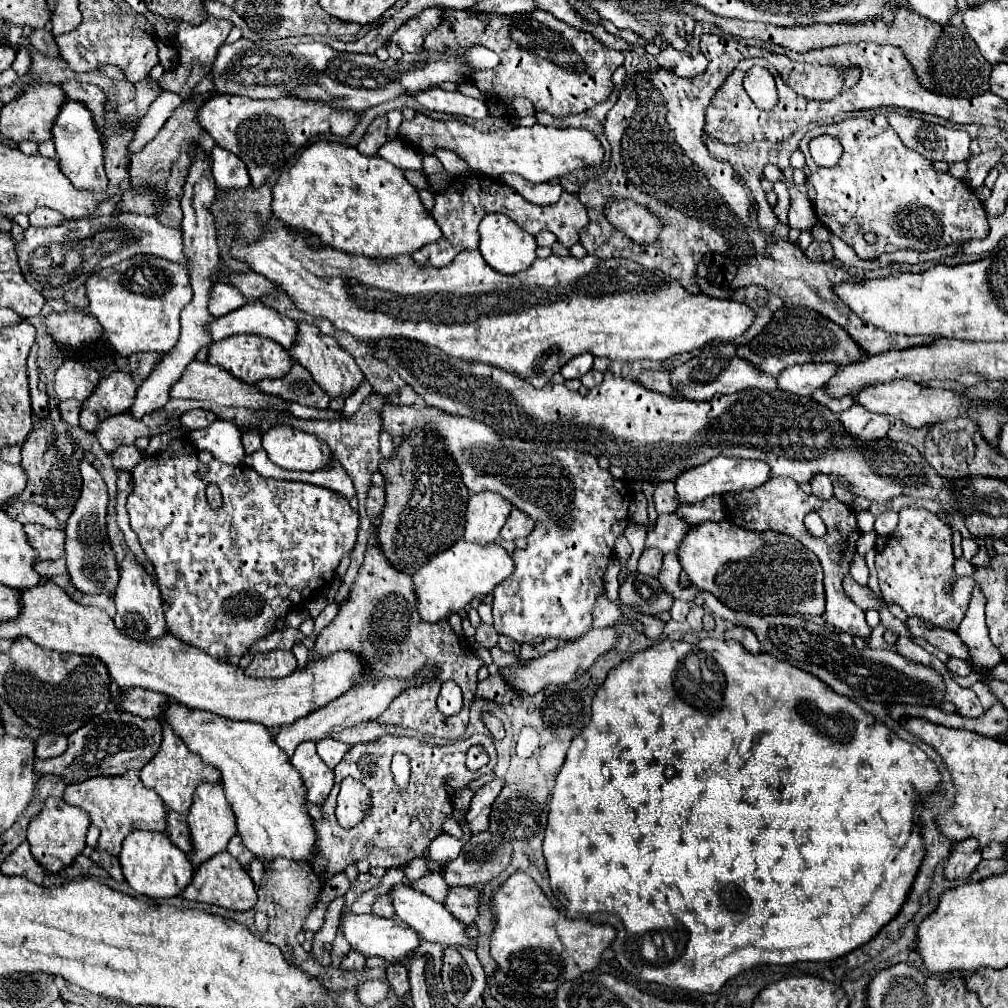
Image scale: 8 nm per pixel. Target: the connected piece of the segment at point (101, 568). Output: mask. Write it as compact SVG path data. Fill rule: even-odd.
M82 460L80 464L82 492L74 506L74 512L68 518L66 526L66 564L70 580L82 594L106 594L112 596L118 586L118 562L110 546L106 512L108 512L108 490L100 472Z

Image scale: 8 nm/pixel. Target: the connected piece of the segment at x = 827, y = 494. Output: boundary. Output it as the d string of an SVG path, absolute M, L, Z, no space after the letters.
M816 478L816 482L810 482L812 486L812 494L816 498L832 498L834 496L834 486L830 482L830 478Z

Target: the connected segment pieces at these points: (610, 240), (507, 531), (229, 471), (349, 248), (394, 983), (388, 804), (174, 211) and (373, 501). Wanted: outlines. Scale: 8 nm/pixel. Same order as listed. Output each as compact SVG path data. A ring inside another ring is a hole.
M704 34L700 44L704 46L704 56L710 60L702 76L680 78L664 68L656 72L636 72L626 78L618 102L606 114L604 134L612 146L608 170L582 184L578 192L578 198L584 202L590 218L588 226L580 232L580 244L586 252L598 254L598 258L632 258L642 266L662 270L676 278L688 292L702 292L696 282L698 264L706 258L720 256L724 260L724 280L728 288L738 290L742 286L756 284L766 288L770 294L780 296L786 306L812 308L844 326L844 330L860 342L866 354L930 344L934 338L890 336L860 320L848 306L844 306L836 294L832 294L832 286L836 282L852 280L852 276L830 262L810 260L798 244L788 244L776 234L766 236L760 230L750 188L742 182L742 176L732 168L732 164L712 158L704 144L704 110L714 92L742 58L774 58L774 66L782 80L796 94L818 102L832 100L844 90L856 86L860 80L860 66L846 66L840 70L836 64L796 62L784 54L746 46L718 34ZM634 116L640 118L638 124L634 124ZM610 198L630 198L656 214L664 226L660 238L650 246L640 246L622 232L614 230L602 214L602 204Z
M514 508L508 522L504 524L500 536L504 540L516 540L516 538L526 538L530 532L532 532L532 520L524 512Z
M172 438L164 452L142 458L132 470L132 480L134 490L126 504L130 526L154 566L158 586L164 586L166 630L180 642L194 644L222 662L228 656L242 658L254 642L274 632L276 622L286 618L290 610L318 598L324 586L334 580L340 560L356 544L358 512L342 494L314 484L262 478L244 464L224 466L216 460L202 464L198 452L188 446L188 438ZM204 480L214 482L222 492L224 506L218 510L208 506Z
M314 142L298 162L278 178L272 212L294 228L306 228L336 250L370 258L410 256L442 238L442 230L424 208L418 190L394 164L364 156L336 142Z
M396 962L396 964L390 964L386 968L386 976L388 976L388 984L390 988L396 992L398 998L404 998L410 990L410 984L408 984L408 970L402 962Z
M474 734L450 746L430 746L418 738L408 738L408 736L402 736L402 738L382 736L376 742L354 744L350 752L342 758L342 762L334 768L336 786L332 788L326 802L320 804L322 818L314 820L312 824L316 830L316 846L314 846L312 860L310 860L312 868L318 872L320 880L328 882L334 874L342 872L348 864L356 864L362 858L366 858L370 866L382 866L382 868L398 868L398 866L410 864L414 858L424 854L428 844L438 834L442 834L440 830L442 818L452 814L452 806L448 802L448 790L466 788L470 780L490 774L494 764L496 764L494 742L490 736L484 736L484 734ZM474 744L480 744L486 750L486 754L490 756L490 762L482 766L480 770L470 772L466 768L466 752ZM396 752L410 756L411 776L406 790L400 790L394 784L394 778L390 772L390 760ZM348 776L368 786L370 808L364 810L362 822L358 822L354 828L346 829L338 824L334 810L336 810L340 780ZM368 842L374 844L372 852L366 850Z
M198 98L196 102L188 102L182 104L180 108L176 108L176 112L168 118L168 122L162 126L162 130L158 132L158 136L154 140L150 140L140 152L136 152L132 156L132 178L140 178L156 182L162 186L162 190L170 196L168 206L164 208L164 214L160 214L160 222L164 222L164 226L174 226L180 228L182 222L182 210L180 210L180 200L178 196L182 194L182 186L184 186L184 172L188 170L190 162L194 162L194 152L202 150L206 152L206 156L210 156L212 148L216 146L212 136L204 130L200 130L200 126L196 126L194 116L196 116L196 106L200 106L200 102L204 102L204 98Z
M370 486L368 500L366 500L366 512L372 520L378 520L382 514L382 508L386 504L386 492L380 486Z

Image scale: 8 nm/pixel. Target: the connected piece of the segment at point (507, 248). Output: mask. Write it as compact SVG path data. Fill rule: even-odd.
M486 214L478 226L480 232L480 254L486 260L488 266L492 266L496 272L500 274L518 274L526 268L532 266L532 262L536 260L536 238L524 230L520 230L520 226L516 222L512 222L512 218L508 218L506 214Z

